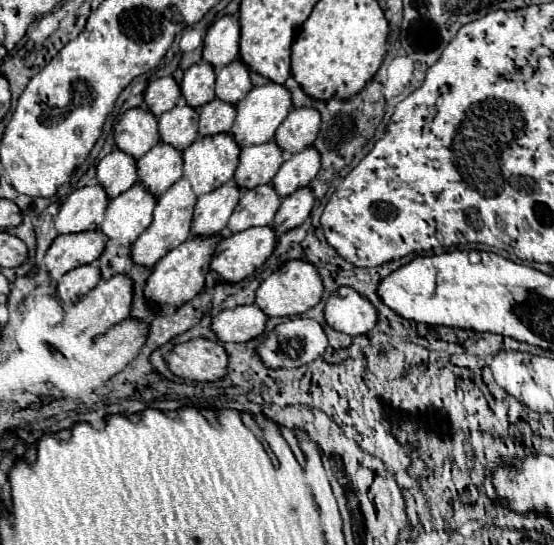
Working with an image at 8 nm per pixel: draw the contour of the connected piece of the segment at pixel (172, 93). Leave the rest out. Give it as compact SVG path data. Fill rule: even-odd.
M163 76L163 78L153 80L147 86L145 102L147 102L147 108L155 116L161 116L163 112L167 112L173 106L181 104L183 102L183 94L181 94L181 88L179 88L179 84L175 82L173 76Z

